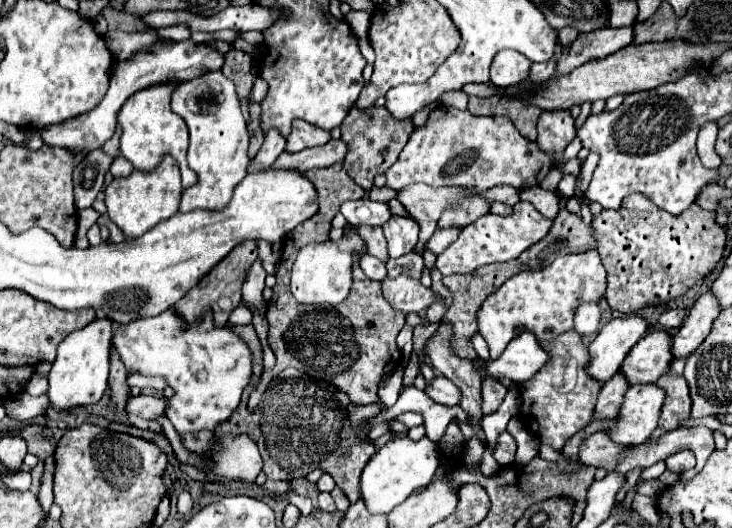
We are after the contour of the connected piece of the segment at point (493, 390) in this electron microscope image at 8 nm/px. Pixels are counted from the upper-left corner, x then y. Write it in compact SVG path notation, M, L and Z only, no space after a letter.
M484 379L482 381L482 413L484 415L490 415L490 413L496 413L500 403L504 401L508 389L504 385L500 385L496 379Z

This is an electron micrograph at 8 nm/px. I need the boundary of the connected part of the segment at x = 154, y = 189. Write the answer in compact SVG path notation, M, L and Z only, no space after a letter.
M164 157L160 167L152 173L134 171L128 177L114 179L106 187L104 203L108 207L108 219L118 225L118 229L124 233L126 241L132 241L132 239L144 235L148 229L156 227L160 221L176 215L180 195L182 195L182 185L180 185L180 171L176 167L176 161L172 157Z

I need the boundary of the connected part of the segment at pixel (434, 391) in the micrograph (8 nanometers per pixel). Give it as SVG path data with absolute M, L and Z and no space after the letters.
M436 375L432 383L426 383L424 393L436 403L450 405L450 407L458 405L458 399L460 399L460 391L454 387L454 383L448 383L448 379L444 379L442 375Z

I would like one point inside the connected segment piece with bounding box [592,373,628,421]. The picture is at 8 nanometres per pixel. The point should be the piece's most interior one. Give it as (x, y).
(612, 394)

